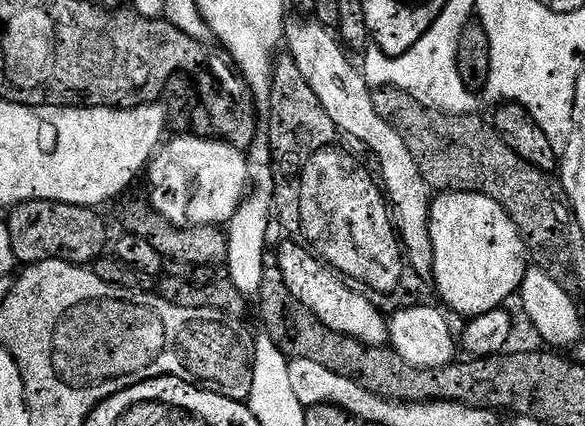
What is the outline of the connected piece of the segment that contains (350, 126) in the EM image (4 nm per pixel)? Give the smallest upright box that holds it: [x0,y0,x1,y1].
[285,16,435,279]

